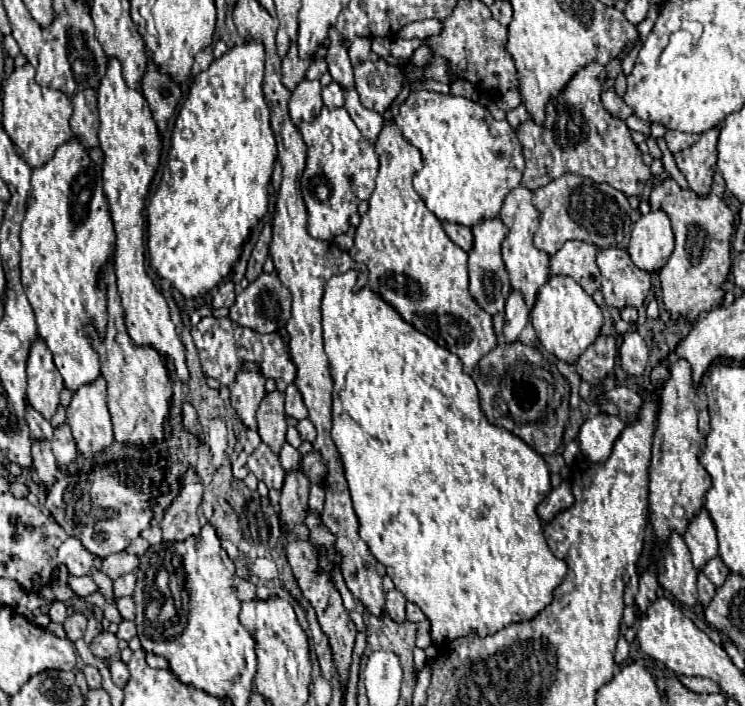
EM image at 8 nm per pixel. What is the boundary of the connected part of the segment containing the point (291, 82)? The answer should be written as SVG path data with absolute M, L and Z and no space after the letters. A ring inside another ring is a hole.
M297 45L289 47L289 53L283 57L283 85L293 91L305 77L305 71L309 67L309 59L301 61L297 55Z

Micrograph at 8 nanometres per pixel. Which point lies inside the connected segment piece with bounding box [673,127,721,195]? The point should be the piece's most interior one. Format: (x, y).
(697, 163)

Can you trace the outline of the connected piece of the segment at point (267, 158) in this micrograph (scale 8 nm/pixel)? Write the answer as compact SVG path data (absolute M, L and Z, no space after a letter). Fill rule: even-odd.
M261 41L233 47L195 77L187 101L177 115L169 159L179 159L183 171L171 171L167 165L163 183L147 205L147 249L151 269L159 277L169 279L173 289L185 299L211 291L231 273L245 239L267 213L267 185L277 159L277 147L269 125L269 107L261 91L264 70L265 50ZM213 78L219 78L219 83L211 83Z

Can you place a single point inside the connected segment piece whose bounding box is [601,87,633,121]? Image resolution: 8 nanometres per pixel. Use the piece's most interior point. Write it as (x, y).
(611, 101)

